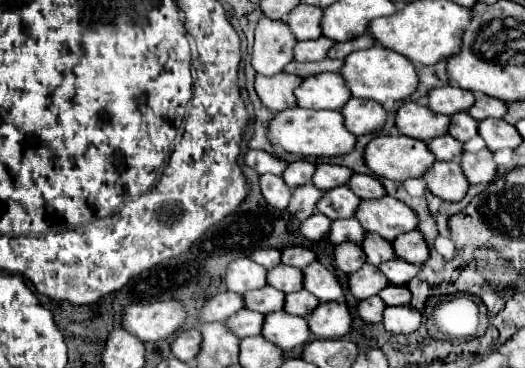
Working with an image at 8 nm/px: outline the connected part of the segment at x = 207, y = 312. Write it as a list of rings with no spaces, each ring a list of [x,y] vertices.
[[[216,293],[214,297],[210,297],[202,309],[198,311],[200,323],[212,323],[212,321],[226,321],[228,317],[232,317],[234,313],[238,313],[244,307],[244,301],[240,295],[236,293]]]

